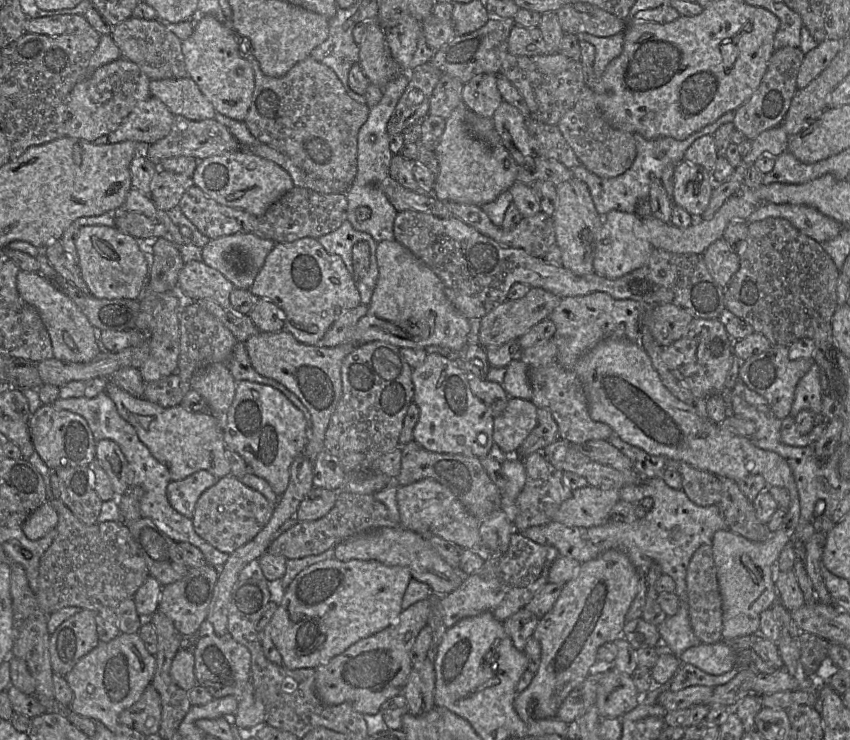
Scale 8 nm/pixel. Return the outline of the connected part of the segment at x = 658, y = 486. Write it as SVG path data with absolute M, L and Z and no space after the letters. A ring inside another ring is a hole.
M661 477L643 478L641 481L625 485L619 490L620 498L630 502L640 502L644 497L653 500L652 508L642 518L624 523L609 520L599 526L568 527L560 522L550 521L532 526L520 532L530 540L546 546L555 547L560 555L587 562L605 551L615 549L624 552L639 571L652 564L658 564L664 574L675 582L675 594L679 598L678 612L658 626L661 636L661 650L665 649L679 657L690 647L701 642L694 634L689 621L689 606L686 586L686 574L694 552L701 545L710 545L714 534L728 529L717 505L699 506L692 502L681 489L669 487Z

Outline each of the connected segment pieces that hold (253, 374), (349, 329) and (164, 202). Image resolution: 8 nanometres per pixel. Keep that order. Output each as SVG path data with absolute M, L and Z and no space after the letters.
M239 342L235 345L232 357L226 363L226 366L237 382L249 381L259 383L262 385L271 386L282 392L292 402L292 404L304 414L307 421L306 432L309 431L309 427L312 428L310 413L303 405L301 400L279 382L257 373L250 364L247 351L243 343Z
M360 304L345 311L319 341L319 347L337 347L352 340L358 321L366 315L368 306Z
M159 170L151 180L149 197L158 209L170 211L178 207L184 192L191 186L194 186L191 176Z

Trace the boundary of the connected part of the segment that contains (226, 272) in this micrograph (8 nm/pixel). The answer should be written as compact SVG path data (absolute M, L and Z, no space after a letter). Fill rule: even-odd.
M240 233L211 239L202 250L202 262L218 270L235 288L250 290L258 272L262 268L267 255L276 242L262 239L254 233Z

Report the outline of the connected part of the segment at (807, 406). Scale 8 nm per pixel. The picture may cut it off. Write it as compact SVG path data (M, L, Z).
M816 363L812 364L796 386L790 411L790 416L793 417L794 421L796 415L802 410L810 410L816 415L822 414L820 372Z

